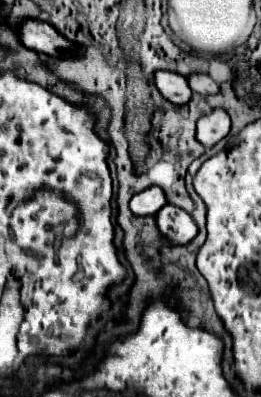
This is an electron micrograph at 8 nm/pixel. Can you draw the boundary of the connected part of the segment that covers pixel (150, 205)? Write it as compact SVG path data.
M150 186L146 188L144 192L136 194L132 200L130 200L130 210L136 214L136 216L154 216L162 206L166 206L168 200L166 200L166 194L162 188L158 186Z

